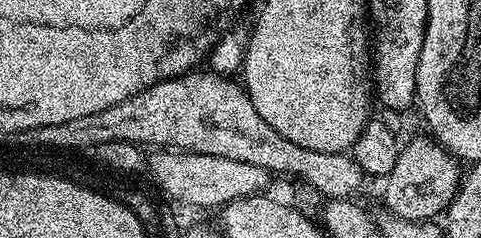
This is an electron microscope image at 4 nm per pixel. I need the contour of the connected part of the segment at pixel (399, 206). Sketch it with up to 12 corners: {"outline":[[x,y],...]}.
{"outline":[[433,137],[399,149],[385,209],[437,219],[454,199],[459,163]]}

